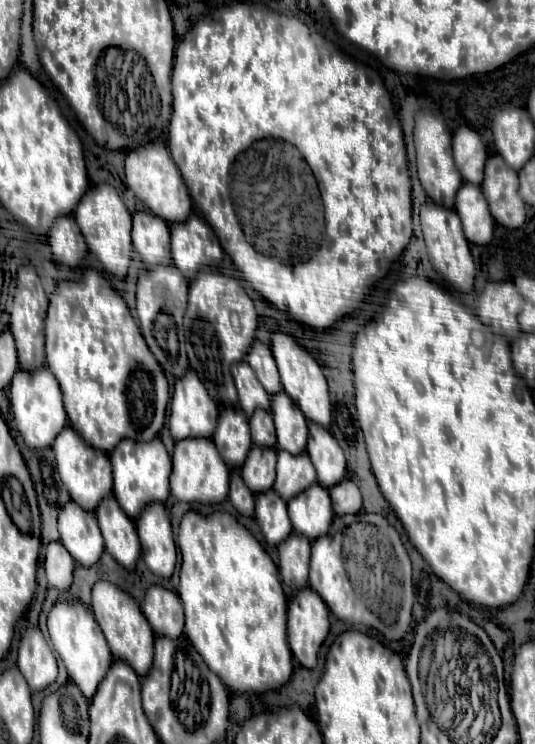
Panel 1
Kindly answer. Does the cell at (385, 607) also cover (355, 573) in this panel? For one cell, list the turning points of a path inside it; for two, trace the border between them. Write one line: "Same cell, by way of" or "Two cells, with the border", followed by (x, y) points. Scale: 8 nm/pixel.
Same cell, by way of (372, 579)

